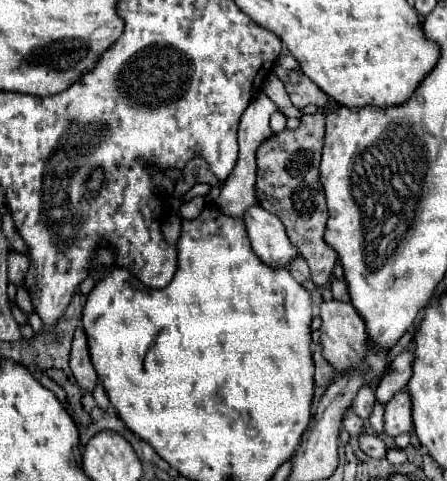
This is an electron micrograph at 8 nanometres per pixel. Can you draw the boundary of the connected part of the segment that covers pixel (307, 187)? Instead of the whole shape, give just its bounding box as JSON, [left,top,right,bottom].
[255,112,337,286]

